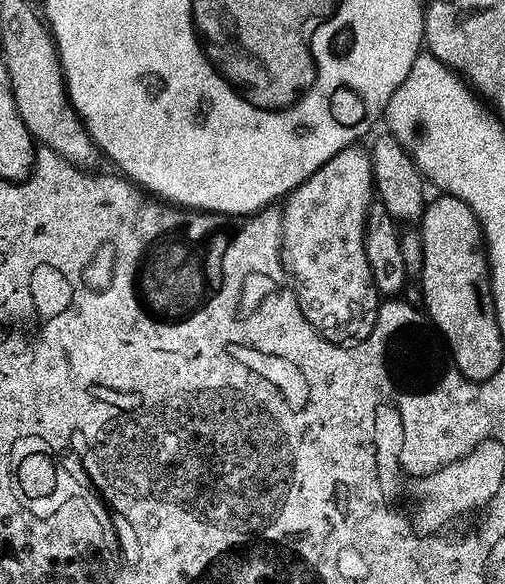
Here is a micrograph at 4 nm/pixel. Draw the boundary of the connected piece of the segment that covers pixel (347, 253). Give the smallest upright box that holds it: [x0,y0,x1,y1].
[281,145,379,345]

